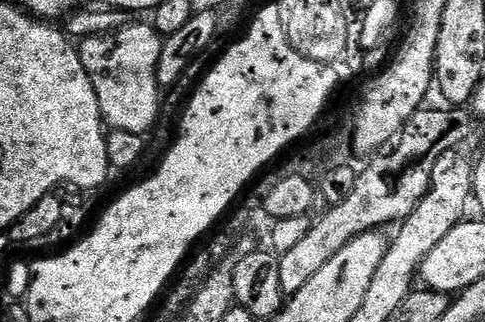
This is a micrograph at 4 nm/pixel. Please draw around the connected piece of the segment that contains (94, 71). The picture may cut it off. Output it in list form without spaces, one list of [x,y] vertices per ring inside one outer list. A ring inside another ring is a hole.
[[[132,23],[112,33],[84,37],[78,42],[79,58],[93,83],[104,126],[111,131],[150,134],[159,117],[157,63],[161,59],[164,38],[149,23]]]

